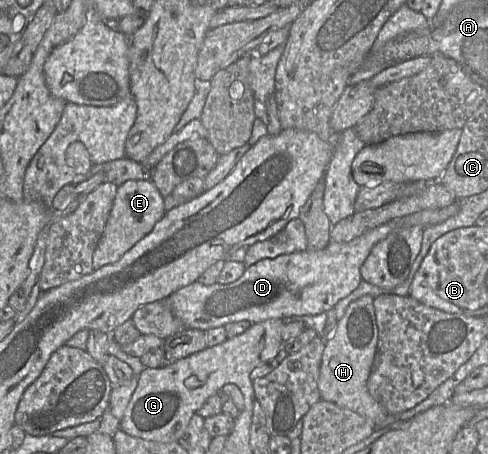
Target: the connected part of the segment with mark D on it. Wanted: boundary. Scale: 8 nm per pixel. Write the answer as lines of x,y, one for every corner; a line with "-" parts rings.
455,201
441,209
423,210
397,221
387,222
347,243
329,242
321,250
306,249
273,259
262,259
247,267
243,275
232,283
204,285
196,281
175,291
164,301
184,328
202,331
239,321
254,324
268,319
325,313
359,286
362,281
362,264
372,248
393,230
397,227
428,227
440,224
458,211
459,206

